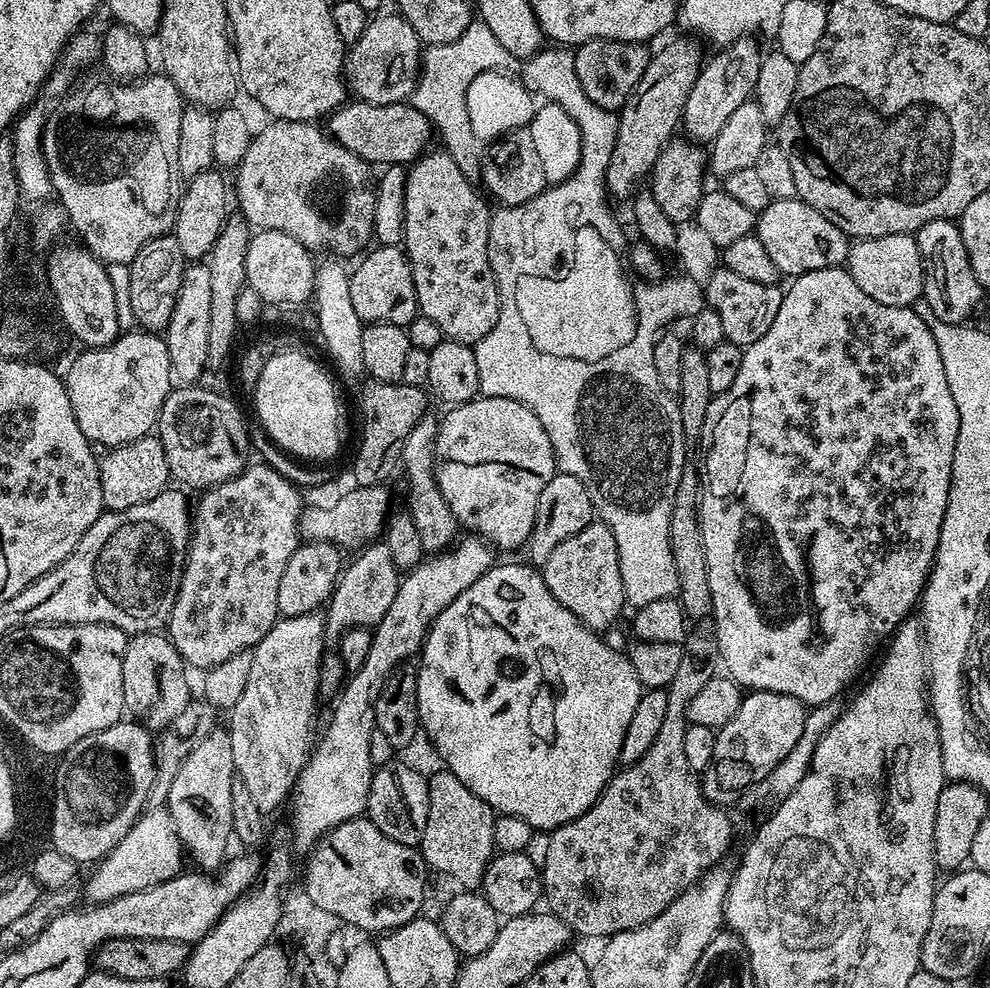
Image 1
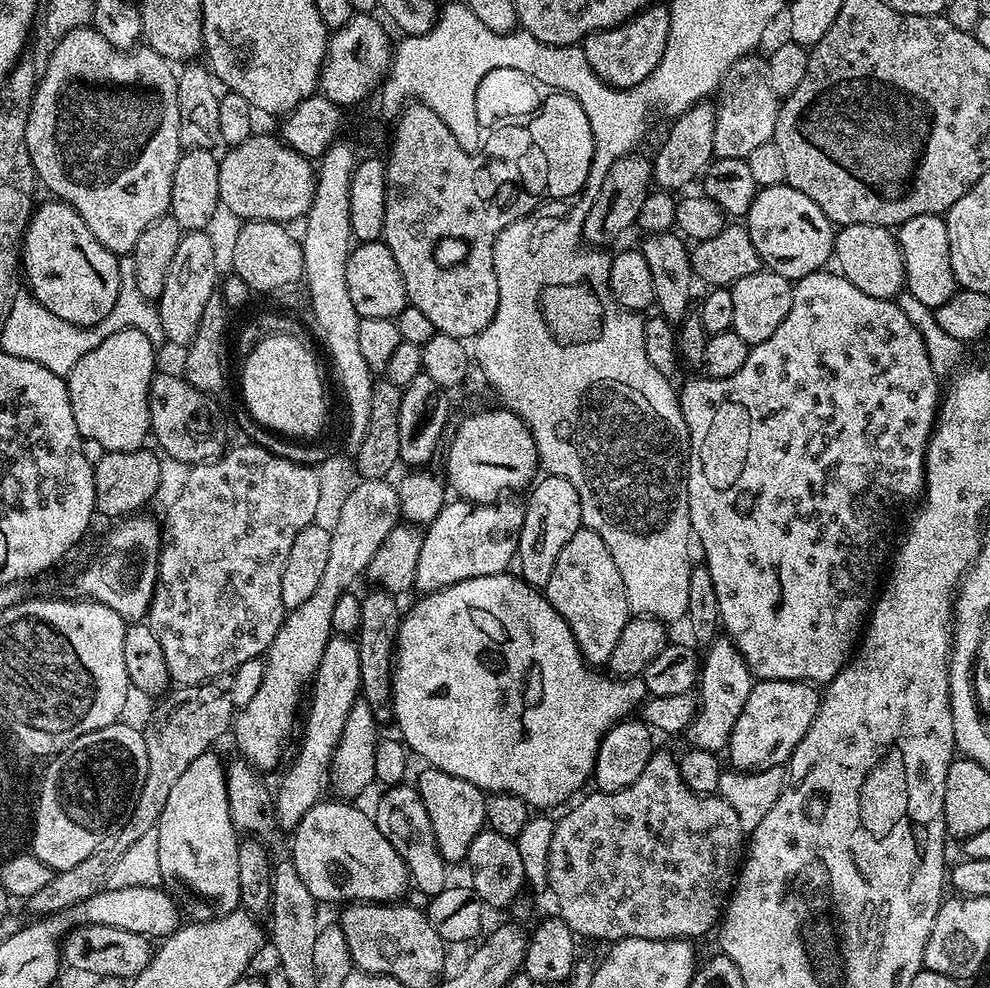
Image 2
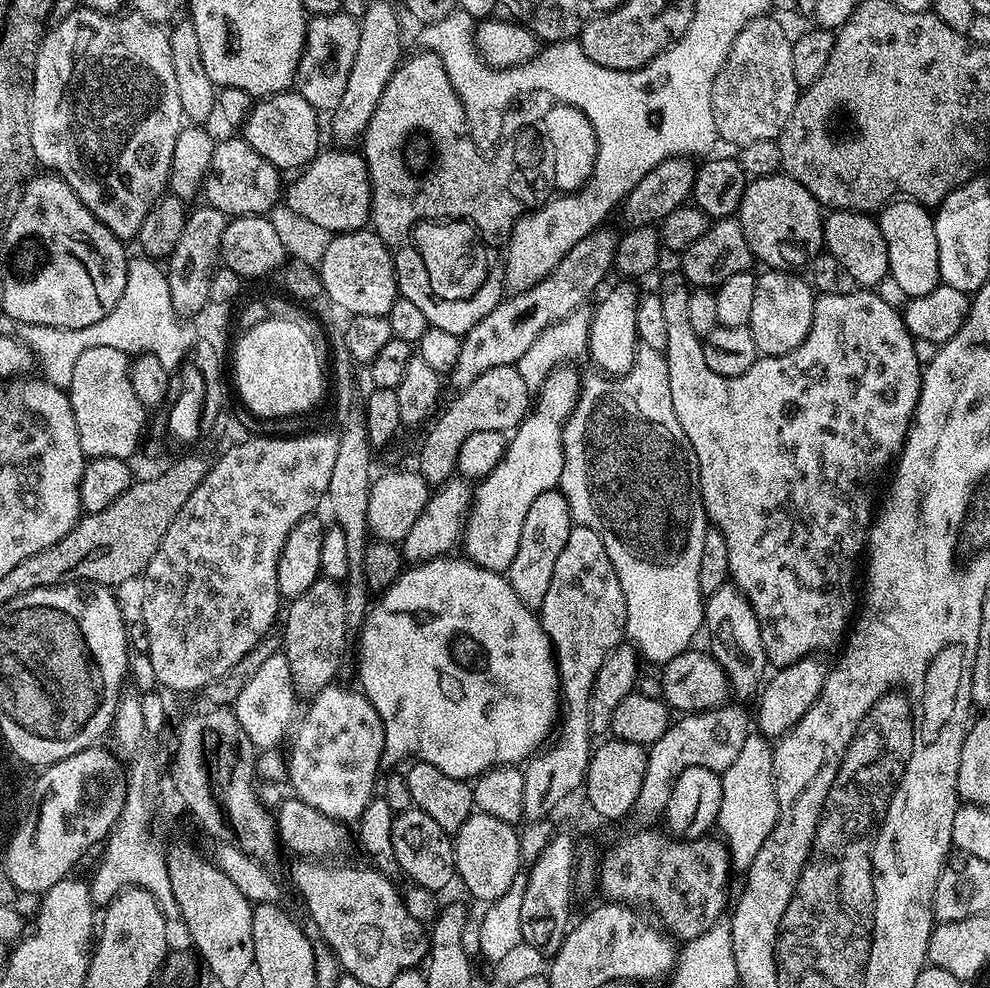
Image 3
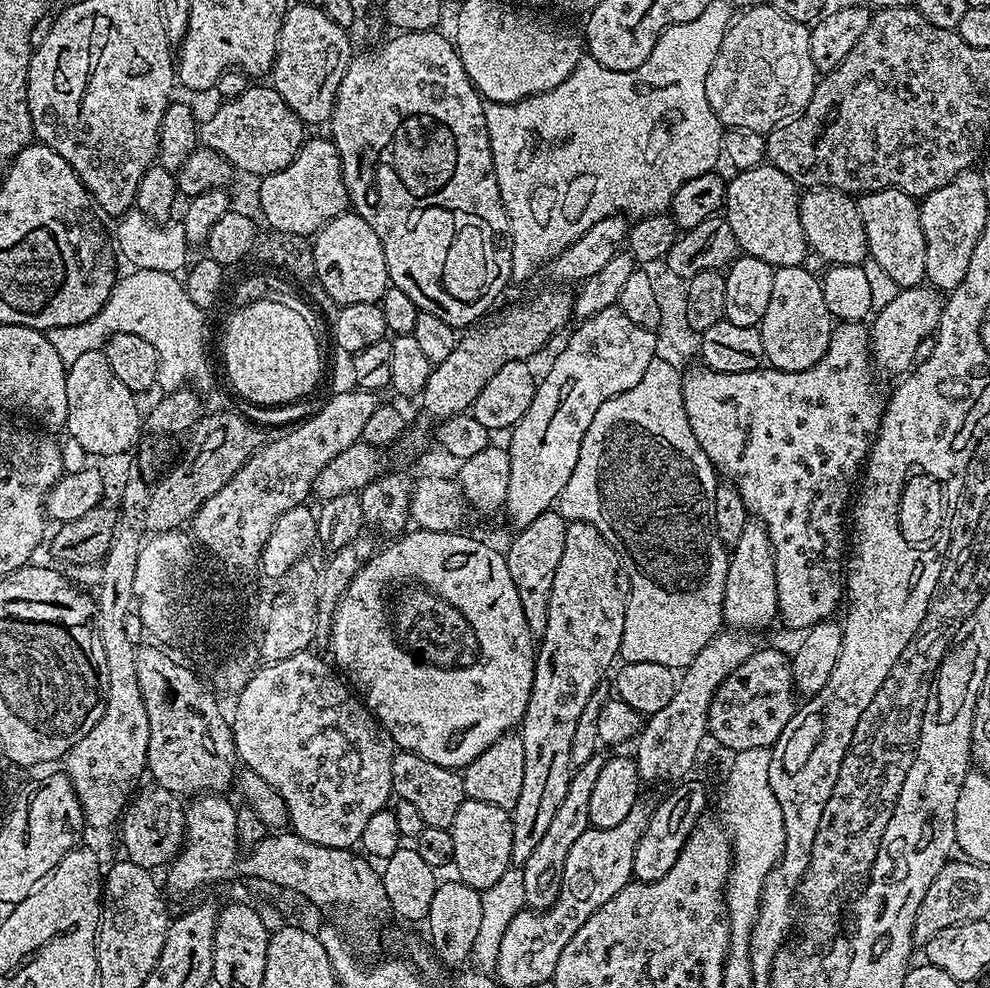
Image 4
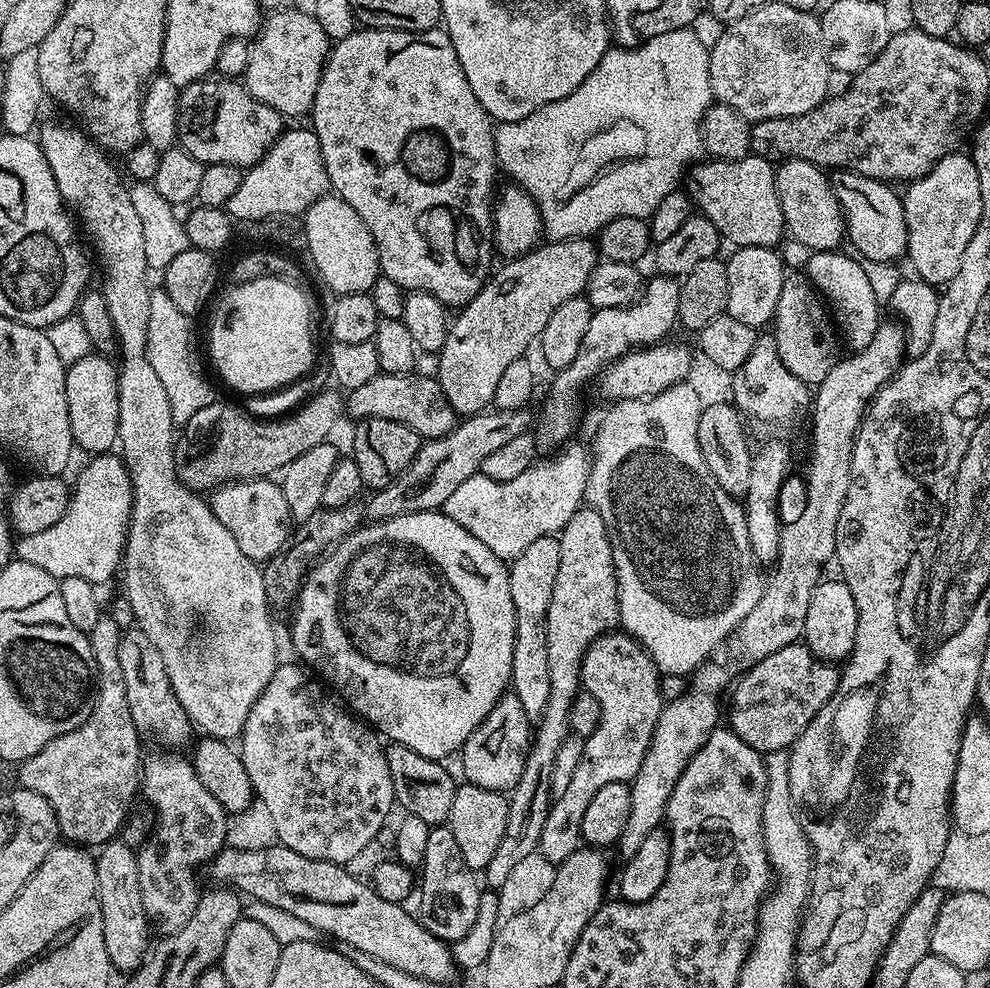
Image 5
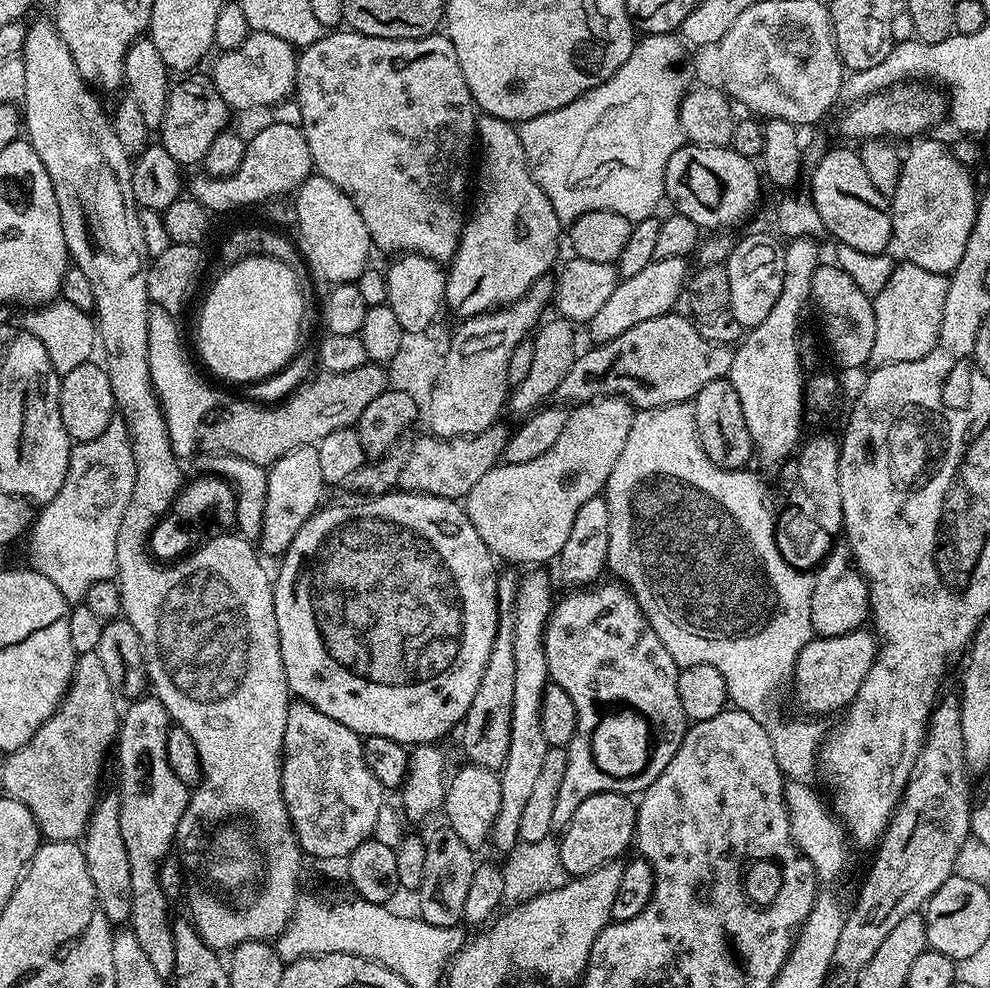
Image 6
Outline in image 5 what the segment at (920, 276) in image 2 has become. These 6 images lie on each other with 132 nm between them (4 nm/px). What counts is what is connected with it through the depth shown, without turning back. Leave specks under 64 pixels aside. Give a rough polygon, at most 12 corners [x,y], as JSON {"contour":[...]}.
{"contour":[[836,170],[847,243],[864,260],[908,251],[901,193],[883,180]]}

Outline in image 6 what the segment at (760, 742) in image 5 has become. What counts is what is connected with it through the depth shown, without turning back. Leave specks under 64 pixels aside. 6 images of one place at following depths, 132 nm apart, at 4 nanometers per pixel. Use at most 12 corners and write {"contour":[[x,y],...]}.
{"contour":[[871,631],[802,646],[796,700],[812,718],[847,709],[876,661]]}

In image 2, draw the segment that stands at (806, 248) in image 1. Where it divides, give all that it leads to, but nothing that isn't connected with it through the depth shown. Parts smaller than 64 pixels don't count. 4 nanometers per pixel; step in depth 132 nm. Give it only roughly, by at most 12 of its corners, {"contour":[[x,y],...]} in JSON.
{"contour":[[787,182],[760,188],[746,227],[789,282],[834,256],[834,225]]}

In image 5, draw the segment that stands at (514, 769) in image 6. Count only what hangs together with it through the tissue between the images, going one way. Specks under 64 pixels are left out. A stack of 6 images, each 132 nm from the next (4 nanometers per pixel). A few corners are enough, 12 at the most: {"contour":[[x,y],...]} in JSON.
{"contour":[[556,536],[511,561],[510,692],[529,718],[550,702],[548,611]]}

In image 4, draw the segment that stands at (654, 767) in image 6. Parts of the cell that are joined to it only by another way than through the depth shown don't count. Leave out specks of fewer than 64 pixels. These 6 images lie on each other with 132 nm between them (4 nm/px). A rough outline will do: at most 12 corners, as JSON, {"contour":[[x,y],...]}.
{"contour":[[605,757],[579,765],[524,869],[525,905],[560,896],[566,854],[589,828]]}

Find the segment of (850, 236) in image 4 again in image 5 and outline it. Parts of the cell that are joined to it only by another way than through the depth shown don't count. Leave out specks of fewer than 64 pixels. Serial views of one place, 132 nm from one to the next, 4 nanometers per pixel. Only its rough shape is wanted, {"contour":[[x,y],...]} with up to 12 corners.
{"contour":[[776,168],[787,235],[809,253],[845,243],[844,211],[825,169]]}

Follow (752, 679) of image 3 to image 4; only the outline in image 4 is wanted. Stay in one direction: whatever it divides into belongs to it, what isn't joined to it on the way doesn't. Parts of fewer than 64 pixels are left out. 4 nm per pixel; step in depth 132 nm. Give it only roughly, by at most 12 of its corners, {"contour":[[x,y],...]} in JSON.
{"contour":[[749,519],[731,545],[724,624],[764,628],[778,616],[768,531]]}

